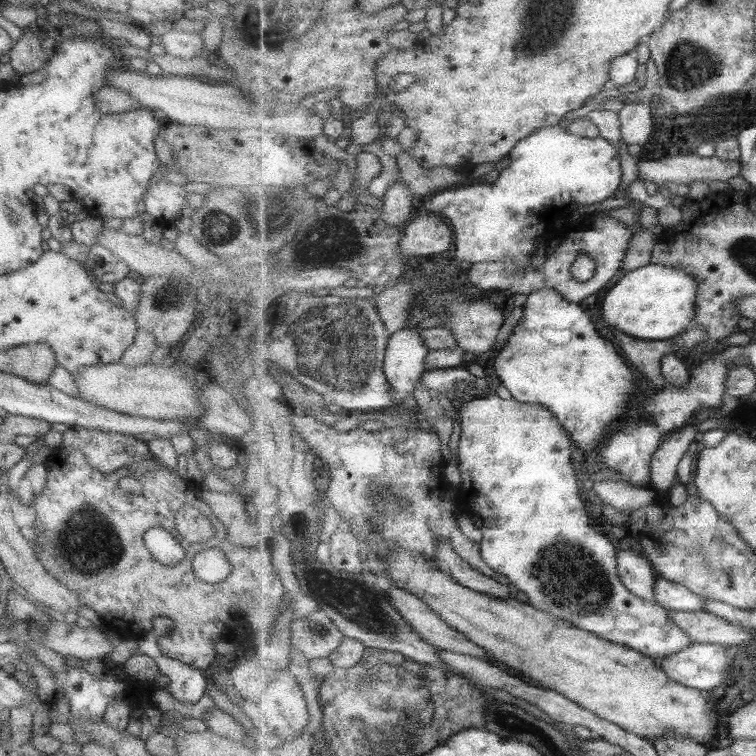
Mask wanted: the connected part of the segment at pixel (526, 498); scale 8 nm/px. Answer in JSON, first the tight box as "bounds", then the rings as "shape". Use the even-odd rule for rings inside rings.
{"bounds":[459,396,694,658],"shape":[[[488,396],[486,398],[474,398],[473,401],[464,402],[461,412],[462,434],[459,444],[459,468],[461,470],[464,486],[459,486],[461,492],[461,506],[463,513],[470,516],[477,528],[483,534],[483,541],[480,543],[483,549],[483,556],[486,563],[490,564],[494,571],[501,576],[508,578],[518,590],[524,592],[529,597],[529,603],[535,608],[544,612],[554,614],[559,620],[568,620],[578,628],[594,632],[599,637],[605,637],[606,640],[614,641],[618,644],[625,644],[631,649],[638,649],[646,653],[648,657],[666,658],[666,656],[678,654],[684,648],[690,648],[694,644],[694,639],[680,627],[676,621],[670,617],[669,610],[666,610],[656,601],[643,600],[637,593],[632,592],[626,587],[619,574],[619,554],[616,541],[610,535],[605,535],[590,526],[590,498],[587,497],[584,489],[580,486],[580,474],[576,474],[574,468],[574,440],[570,437],[570,432],[566,430],[565,424],[554,415],[542,403],[524,403],[518,399],[508,396]]]}

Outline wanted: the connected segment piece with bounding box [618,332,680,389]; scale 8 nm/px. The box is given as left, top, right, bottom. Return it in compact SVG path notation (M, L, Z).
M618 332L621 351L629 362L652 381L658 388L666 389L668 380L663 372L663 359L674 352L680 352L680 346L671 340L646 340L634 338L624 332Z

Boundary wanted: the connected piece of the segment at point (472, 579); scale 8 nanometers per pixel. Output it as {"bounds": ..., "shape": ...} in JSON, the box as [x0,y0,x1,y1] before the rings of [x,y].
{"bounds":[439,541,512,599],"shape":[[[439,541],[439,561],[447,564],[452,570],[452,576],[468,588],[490,594],[489,596],[498,599],[510,599],[512,596],[512,590],[510,590],[508,583],[499,582],[485,576],[477,569],[473,569],[473,566],[465,562],[447,541]]]}

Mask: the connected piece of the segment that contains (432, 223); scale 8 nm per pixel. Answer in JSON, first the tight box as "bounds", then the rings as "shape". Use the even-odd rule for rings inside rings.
{"bounds":[402,212,455,261],"shape":[[[430,212],[412,220],[404,228],[402,252],[406,261],[412,256],[430,256],[450,250],[455,231],[444,222],[445,217]]]}

